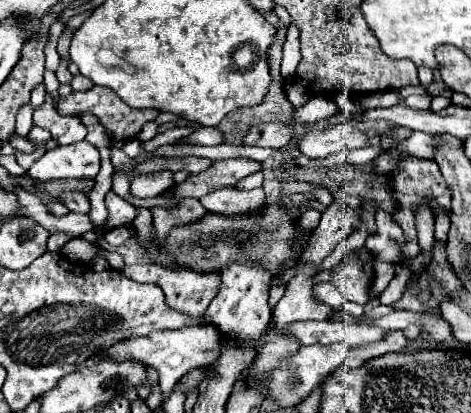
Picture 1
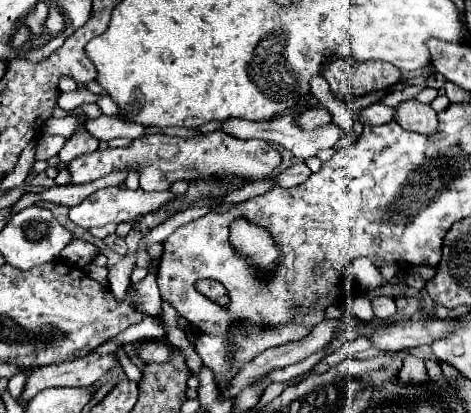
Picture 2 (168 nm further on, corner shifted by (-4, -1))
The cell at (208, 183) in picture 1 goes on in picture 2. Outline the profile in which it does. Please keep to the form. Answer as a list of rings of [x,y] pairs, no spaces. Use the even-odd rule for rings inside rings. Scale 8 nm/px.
[[[113,186],[113,188],[103,188],[93,192],[91,196],[87,196],[81,204],[73,206],[69,210],[69,218],[81,226],[81,228],[95,228],[95,226],[105,226],[109,222],[119,224],[119,222],[133,222],[137,216],[143,216],[147,212],[157,212],[161,208],[167,208],[169,202],[173,202],[175,196],[171,190],[167,192],[143,192],[139,190],[129,190],[129,188],[121,188],[121,186]]]

